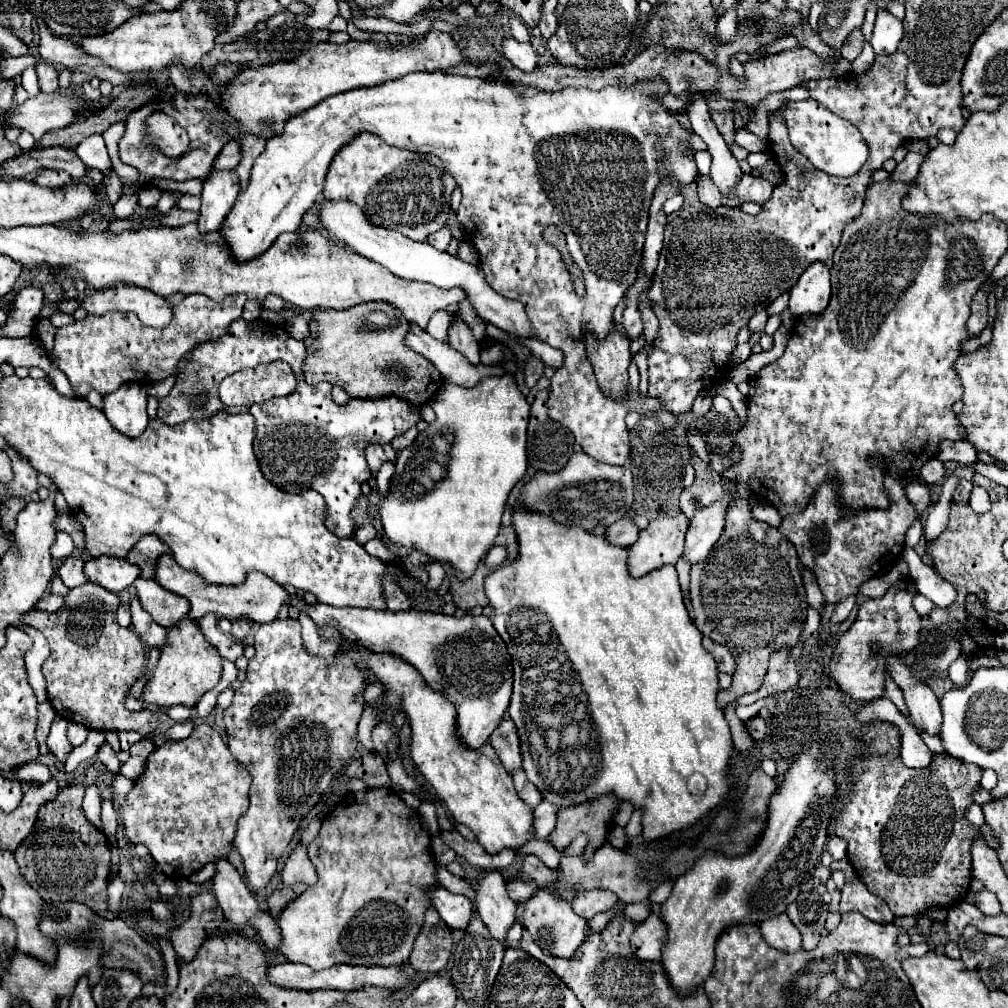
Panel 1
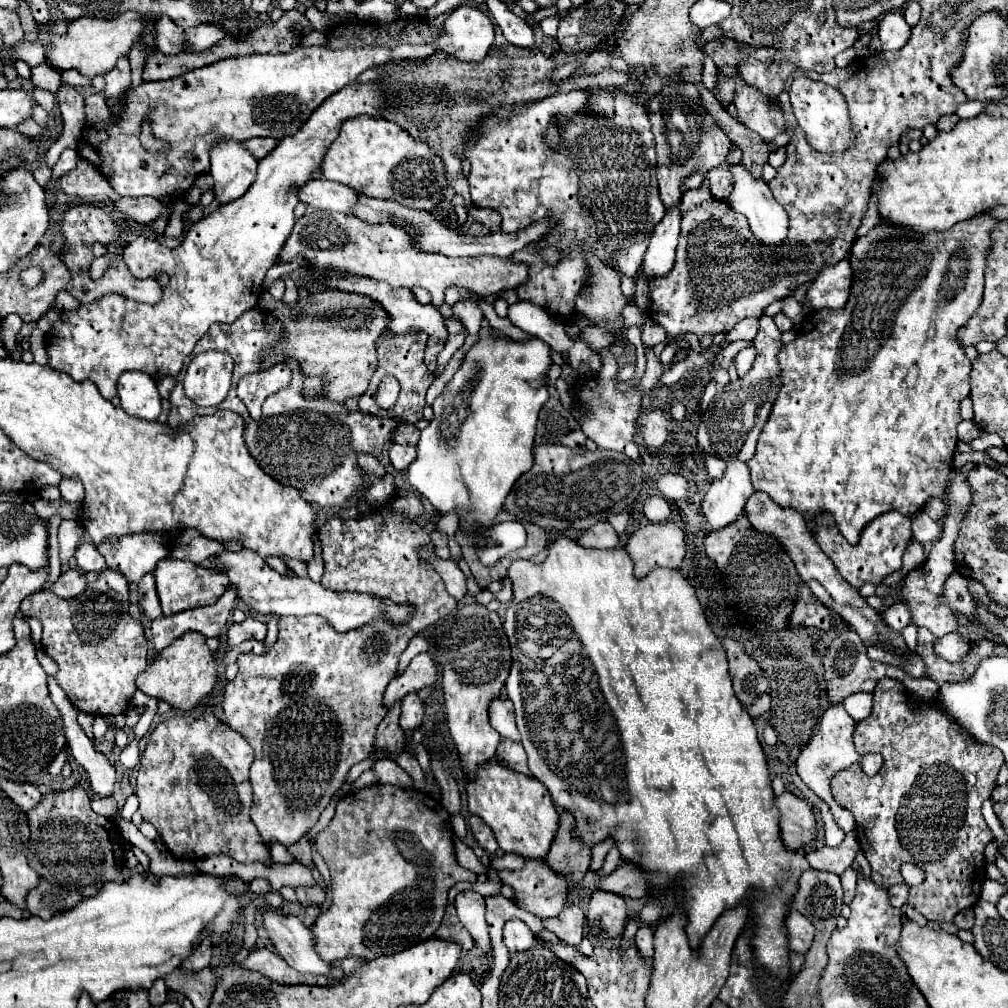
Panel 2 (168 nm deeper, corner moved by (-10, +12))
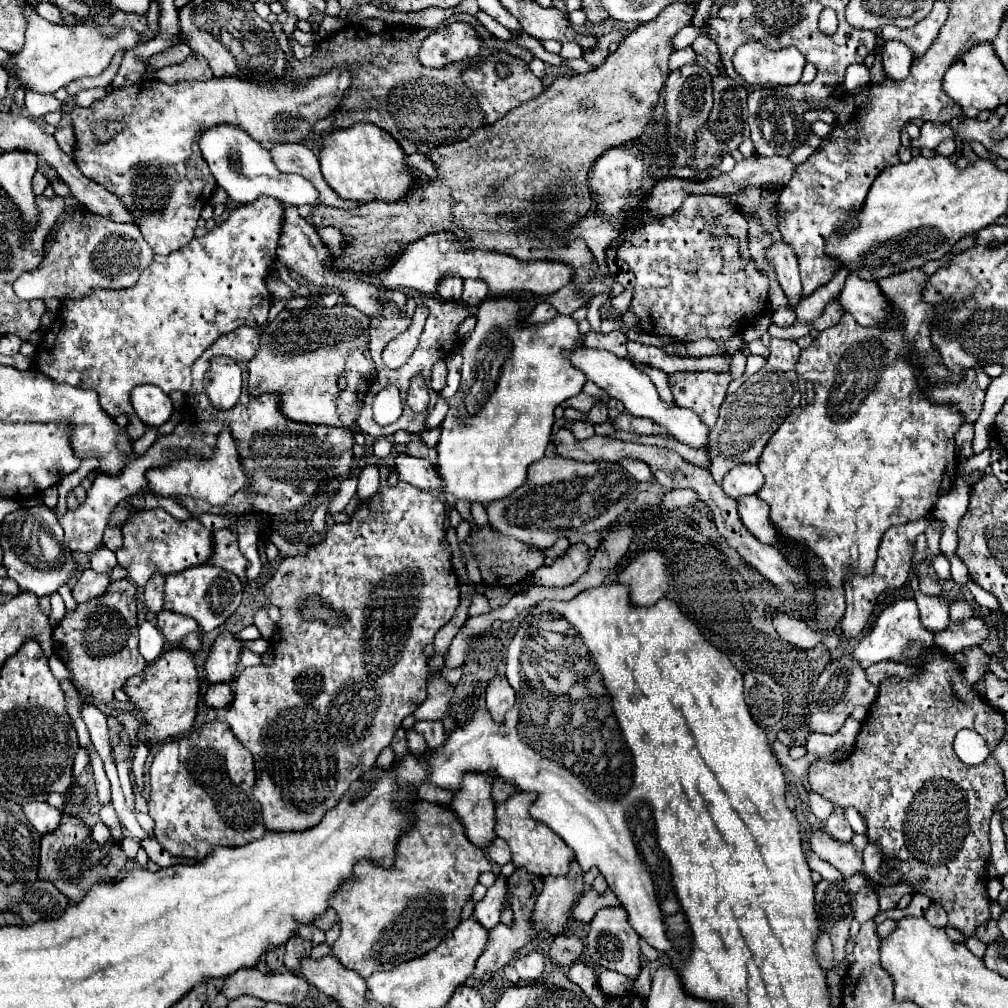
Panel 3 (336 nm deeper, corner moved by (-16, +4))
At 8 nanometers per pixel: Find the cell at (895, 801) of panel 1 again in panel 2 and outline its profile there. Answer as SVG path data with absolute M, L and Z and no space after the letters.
M882 678L876 684L872 714L856 724L854 744L858 754L880 752L884 756L884 764L876 776L866 776L856 762L832 778L834 800L856 818L860 848L872 868L870 878L878 886L890 888L904 882L900 876L900 866L904 862L920 866L926 872L926 880L920 886L910 886L908 904L924 914L926 920L934 920L938 924L952 922L960 910L972 908L978 902L968 898L978 898L986 880L984 848L992 840L992 830L984 822L980 806L990 798L990 792L996 786L998 770L1004 764L1002 752L970 738L968 732L942 712L938 698L930 702L914 700L902 682L894 678Z

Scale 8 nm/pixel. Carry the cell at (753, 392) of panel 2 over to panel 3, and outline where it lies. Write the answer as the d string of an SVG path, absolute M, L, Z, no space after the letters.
M770 340L770 356L766 362L766 370L770 372L756 372L752 378L732 394L720 406L718 420L708 434L708 458L710 458L710 472L714 480L720 480L740 464L756 464L762 456L766 442L772 434L780 428L788 412L792 412L800 404L800 390L798 390L798 376L792 372L794 362L800 356L800 348L794 340Z

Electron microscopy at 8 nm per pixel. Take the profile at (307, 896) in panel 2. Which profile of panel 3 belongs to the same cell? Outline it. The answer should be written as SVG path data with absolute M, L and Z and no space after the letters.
M328 908L322 916L316 916L316 920L314 920L314 924L320 928L320 930L330 930L332 928L332 924L336 922L336 912L332 910L332 908Z

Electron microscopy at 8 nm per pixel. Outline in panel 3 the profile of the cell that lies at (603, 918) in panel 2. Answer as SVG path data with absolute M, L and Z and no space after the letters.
M612 906L612 908L600 908L596 916L590 922L590 932L588 932L588 952L594 964L610 970L618 970L620 974L628 978L636 978L640 970L640 936L634 932L634 928L628 922L628 914L622 906Z

